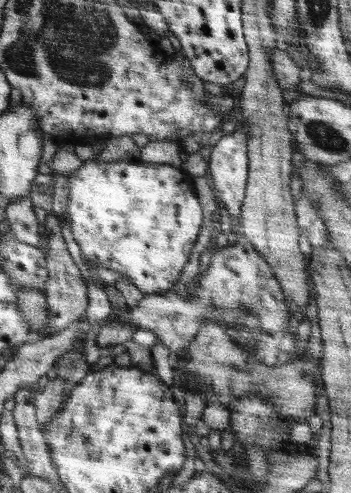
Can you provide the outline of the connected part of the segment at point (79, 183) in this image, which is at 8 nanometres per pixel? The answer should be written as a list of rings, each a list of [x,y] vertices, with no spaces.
[[[85,161],[76,173],[67,176],[67,202],[71,232],[85,259],[127,276],[144,294],[166,293],[179,280],[197,237],[200,236],[201,206],[193,194],[189,176],[181,168],[139,161]]]

